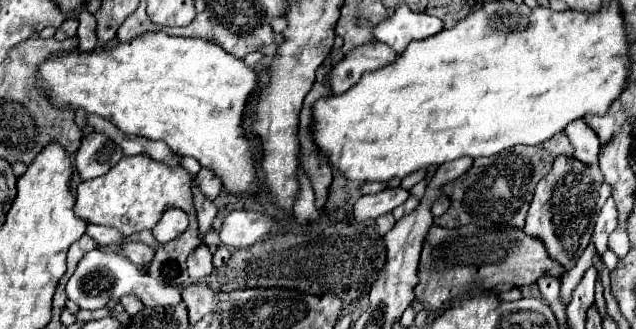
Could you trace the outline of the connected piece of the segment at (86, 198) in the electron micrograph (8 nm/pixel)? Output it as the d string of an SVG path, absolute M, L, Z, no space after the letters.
M147 155L123 157L107 175L79 183L75 215L87 223L107 225L121 231L123 237L153 229L169 207L179 207L185 213L195 213L191 199L191 175L183 169L169 169Z

